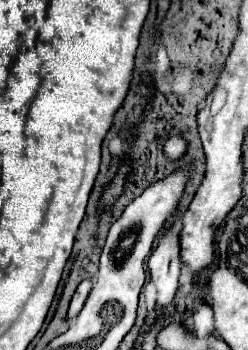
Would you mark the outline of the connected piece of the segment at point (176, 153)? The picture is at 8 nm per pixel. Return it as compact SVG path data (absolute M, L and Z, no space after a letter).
M171 136L171 138L165 142L165 154L169 156L169 160L183 158L185 152L187 152L187 142L185 142L181 136Z

